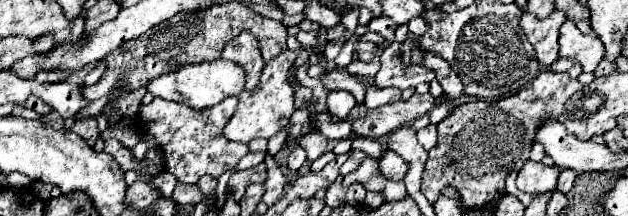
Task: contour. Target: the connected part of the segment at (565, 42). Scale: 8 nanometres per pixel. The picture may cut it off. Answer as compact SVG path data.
M566 21L560 27L560 57L570 57L582 65L584 71L592 73L604 57L604 45L598 37L582 35L574 21Z

